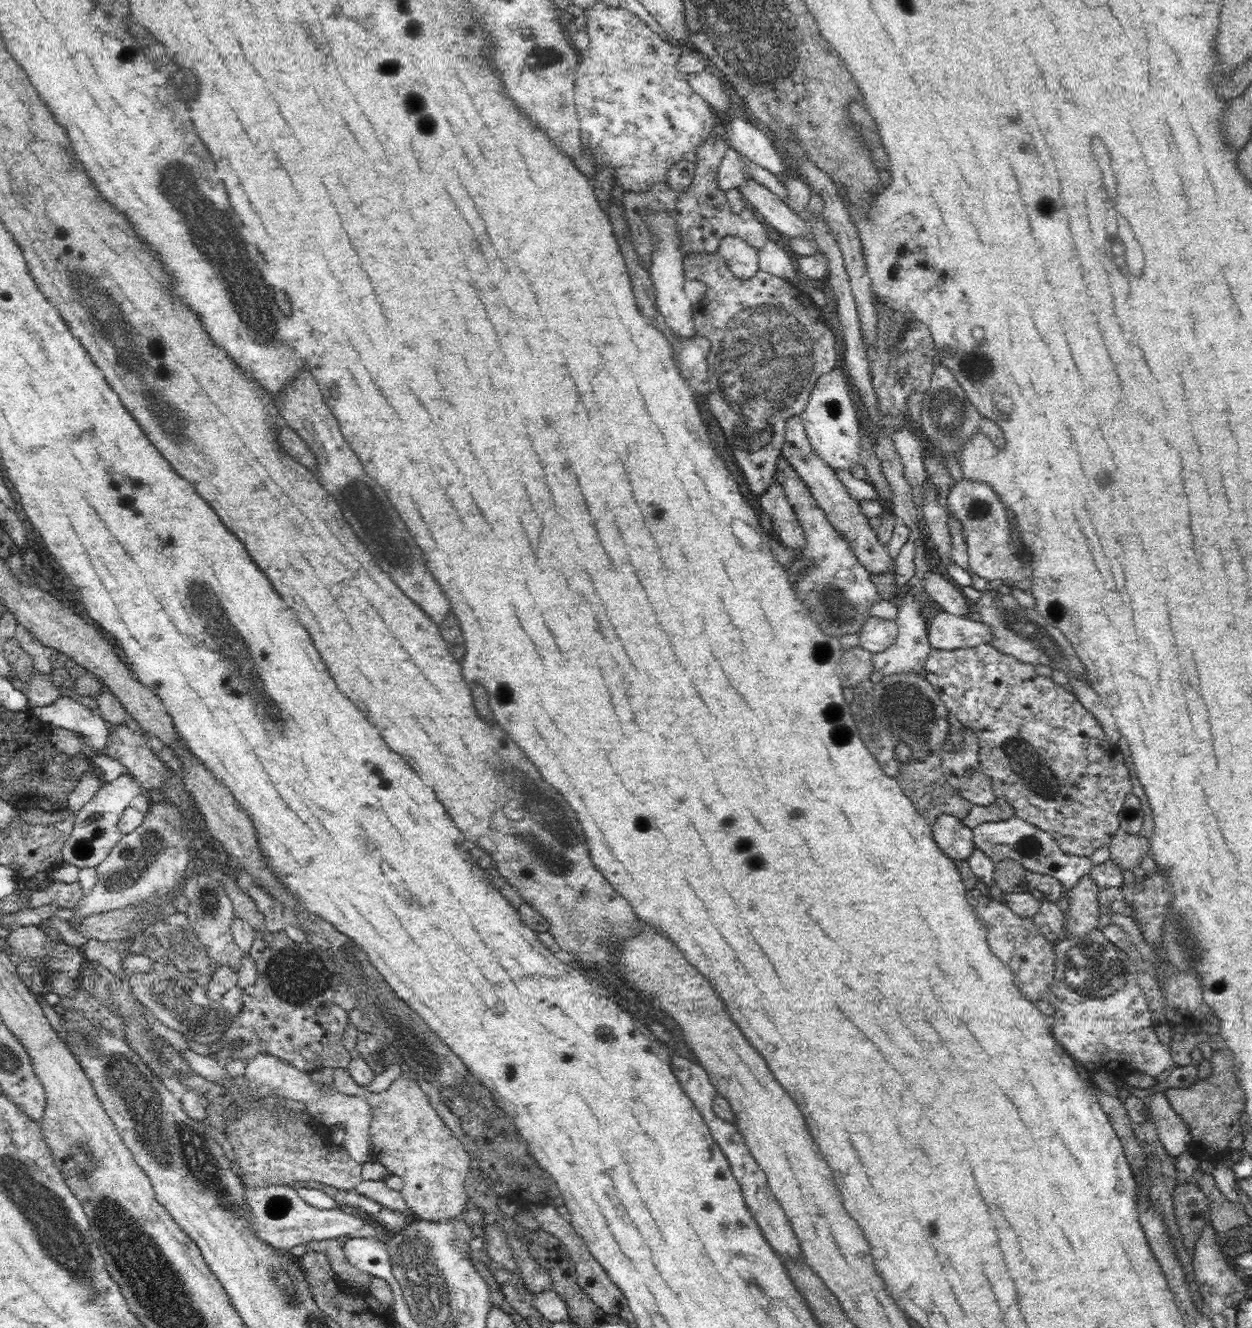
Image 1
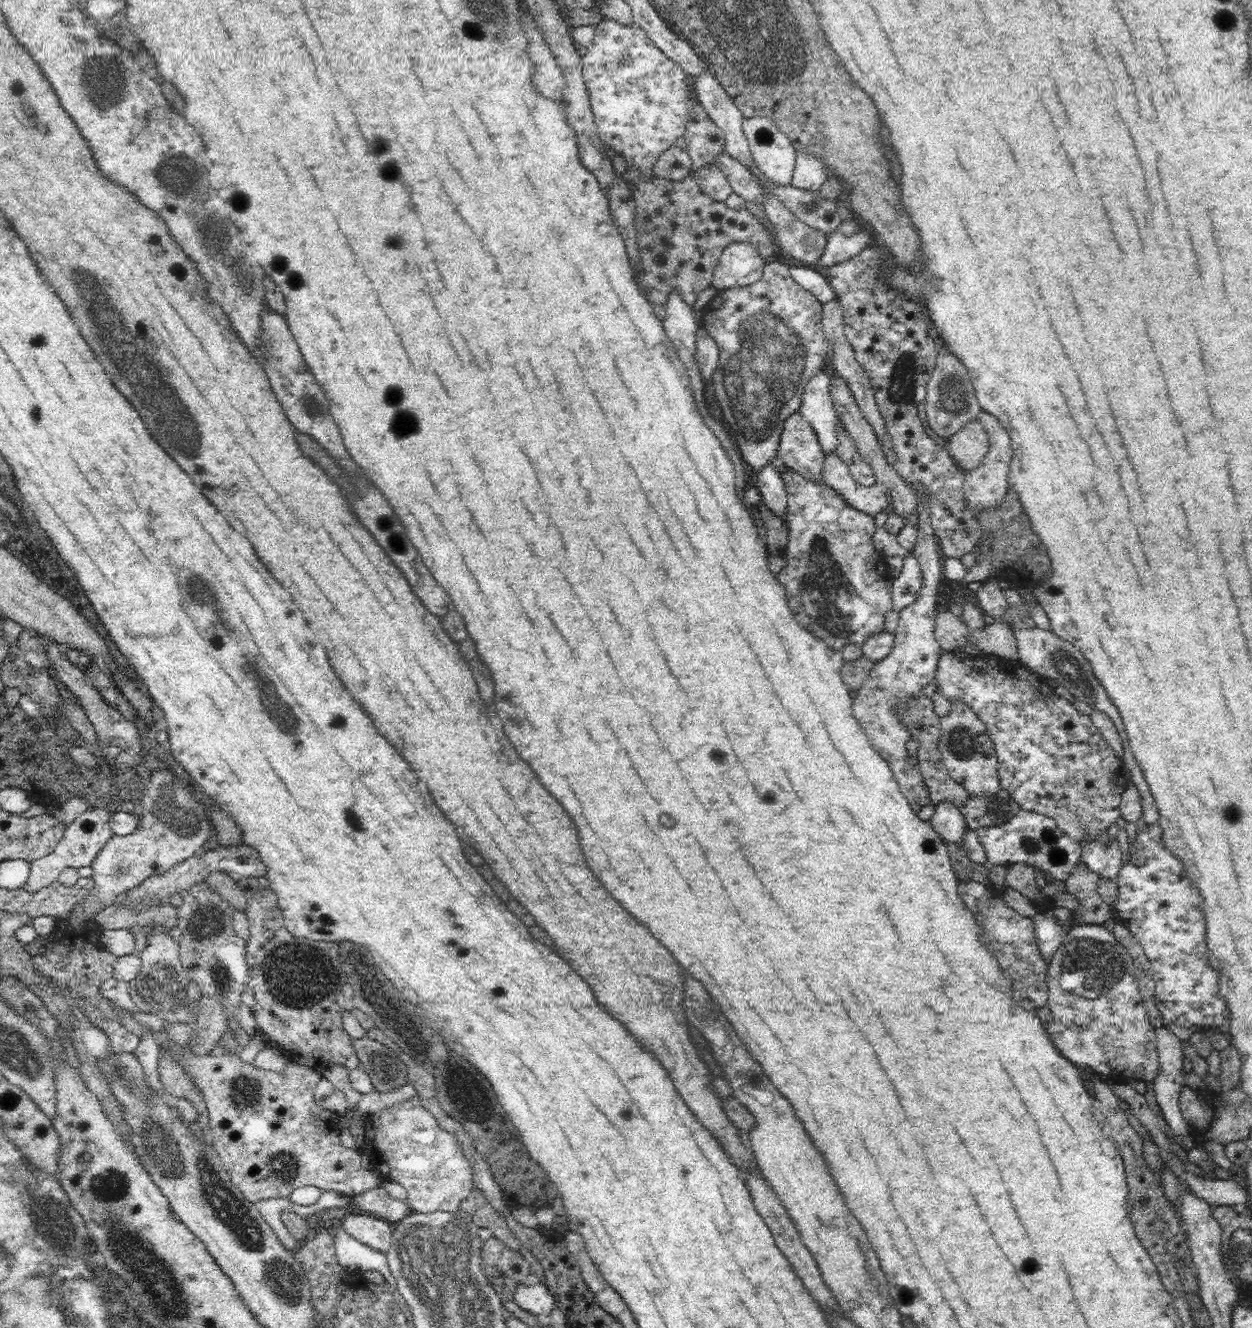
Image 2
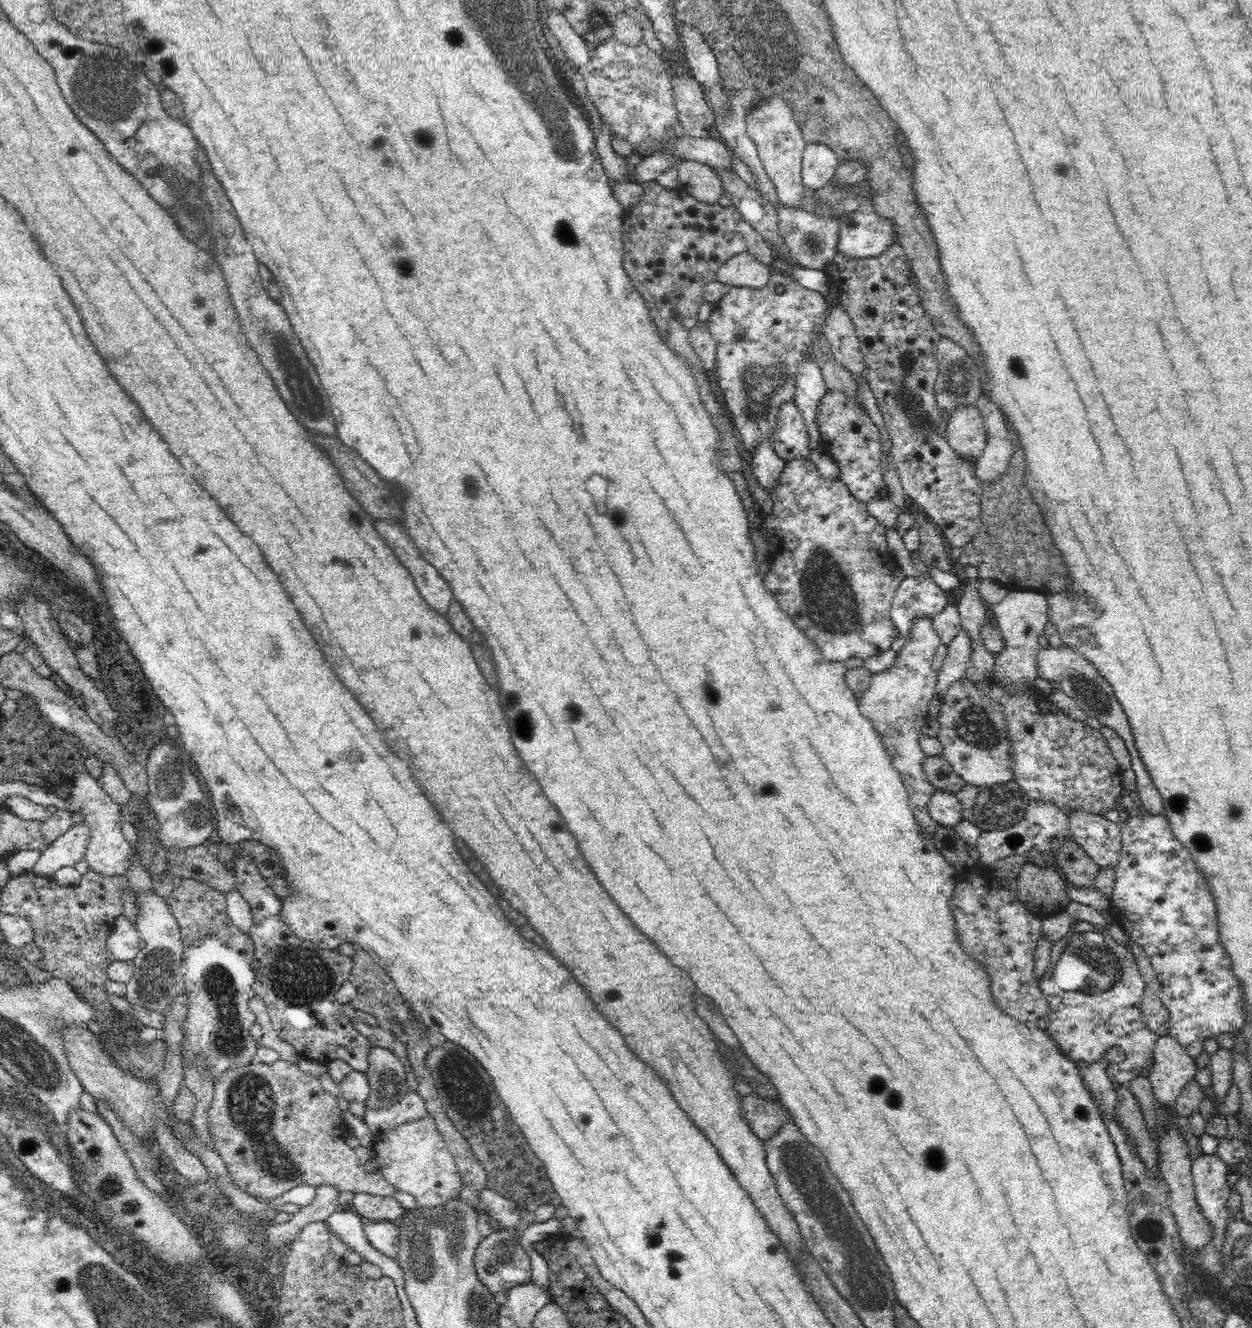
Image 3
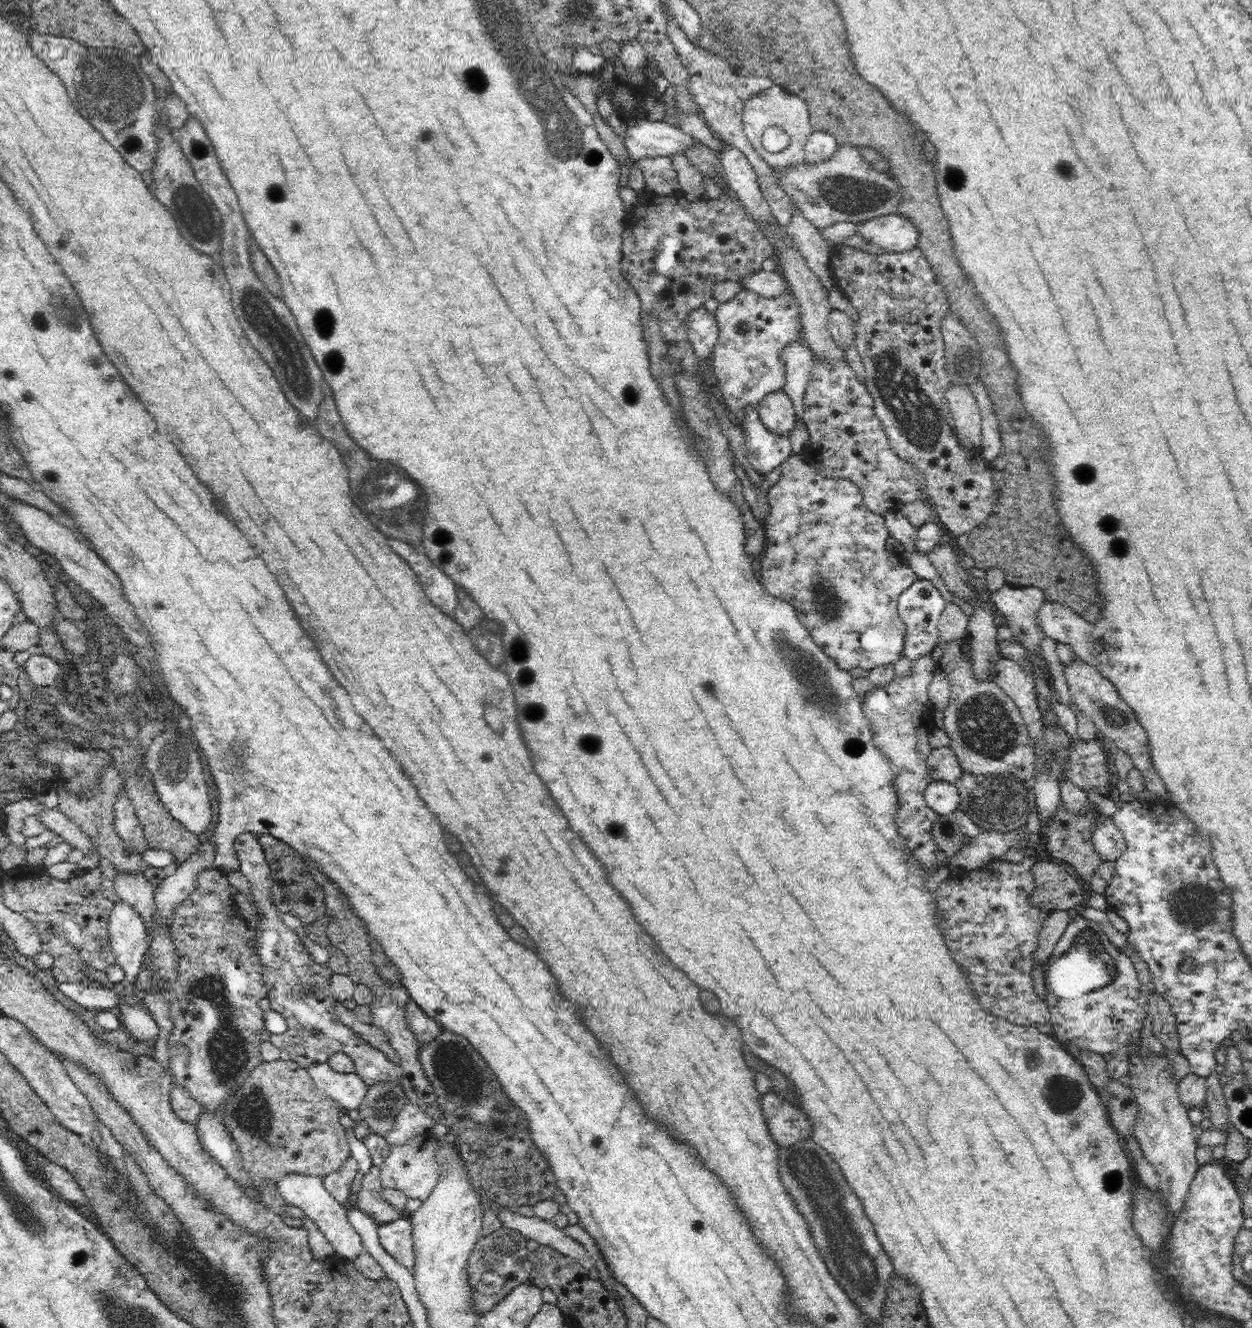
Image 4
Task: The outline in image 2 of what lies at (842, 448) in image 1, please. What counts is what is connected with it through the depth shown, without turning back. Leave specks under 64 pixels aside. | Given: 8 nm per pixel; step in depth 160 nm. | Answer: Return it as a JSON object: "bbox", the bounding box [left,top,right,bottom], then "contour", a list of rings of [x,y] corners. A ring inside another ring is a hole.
{"bbox":[799,370,838,454],"contour":[[[824,370],[813,376],[805,386],[799,413],[814,429],[825,454],[836,453],[838,448],[838,411],[830,399],[831,379]]]}

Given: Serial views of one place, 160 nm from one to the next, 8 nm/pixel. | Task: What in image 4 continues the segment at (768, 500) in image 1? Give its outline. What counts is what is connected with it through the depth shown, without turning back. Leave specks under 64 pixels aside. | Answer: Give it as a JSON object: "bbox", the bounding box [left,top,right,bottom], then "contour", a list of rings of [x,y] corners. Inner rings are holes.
{"bbox":[740,404,794,478],"contour":[[[748,404],[742,415],[744,422],[740,427],[745,438],[748,461],[752,469],[765,478],[794,455],[790,437],[770,432],[764,426],[757,407],[751,404]]]}

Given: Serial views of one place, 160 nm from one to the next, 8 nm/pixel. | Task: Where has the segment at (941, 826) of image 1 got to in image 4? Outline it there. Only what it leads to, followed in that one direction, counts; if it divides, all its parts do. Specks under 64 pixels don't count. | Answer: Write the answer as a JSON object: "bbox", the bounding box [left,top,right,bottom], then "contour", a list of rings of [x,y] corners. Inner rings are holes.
{"bbox":[924,780,960,815],"contour":[[[933,780],[924,790],[927,806],[938,815],[952,815],[960,805],[959,790],[945,780]]]}

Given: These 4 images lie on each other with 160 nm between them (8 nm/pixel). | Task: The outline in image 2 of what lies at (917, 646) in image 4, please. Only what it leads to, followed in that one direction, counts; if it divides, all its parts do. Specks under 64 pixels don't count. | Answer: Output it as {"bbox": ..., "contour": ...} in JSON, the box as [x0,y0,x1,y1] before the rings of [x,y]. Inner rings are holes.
{"bbox":[892,552,923,612],"contour":[[[912,552],[903,558],[903,566],[898,577],[893,578],[892,605],[893,610],[900,612],[912,602],[918,600],[923,576],[920,563]]]}

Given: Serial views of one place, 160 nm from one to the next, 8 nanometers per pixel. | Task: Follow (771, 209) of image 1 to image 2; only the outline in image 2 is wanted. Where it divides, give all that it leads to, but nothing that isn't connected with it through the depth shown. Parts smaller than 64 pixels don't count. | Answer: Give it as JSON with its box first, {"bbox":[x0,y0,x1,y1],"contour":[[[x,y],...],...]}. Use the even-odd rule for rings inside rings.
{"bbox":[714,152,764,204],"contour":[[[722,152],[714,164],[720,167],[720,171],[727,176],[728,182],[733,192],[741,196],[747,202],[757,202],[764,204],[764,189],[754,177],[753,172],[747,166],[744,166],[739,160],[732,158],[728,152]]]}

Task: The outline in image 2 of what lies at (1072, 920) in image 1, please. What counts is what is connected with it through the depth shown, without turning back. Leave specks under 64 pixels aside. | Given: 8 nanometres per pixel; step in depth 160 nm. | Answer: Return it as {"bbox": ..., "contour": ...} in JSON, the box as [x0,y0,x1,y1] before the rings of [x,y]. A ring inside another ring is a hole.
{"bbox":[1064,862,1118,925],"contour":[[[1080,862],[1064,881],[1066,890],[1078,899],[1079,905],[1071,918],[1080,925],[1102,925],[1106,920],[1118,921],[1113,908],[1097,891],[1099,880],[1098,874]]]}

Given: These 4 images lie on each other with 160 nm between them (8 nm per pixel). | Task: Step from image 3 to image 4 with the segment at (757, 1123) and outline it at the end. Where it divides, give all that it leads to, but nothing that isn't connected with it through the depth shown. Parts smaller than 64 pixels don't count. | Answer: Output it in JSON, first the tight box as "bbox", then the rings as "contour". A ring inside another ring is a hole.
{"bbox":[761,1090,812,1147],"contour":[[[770,1090],[761,1099],[769,1133],[778,1146],[787,1147],[811,1138],[812,1124],[798,1106]]]}

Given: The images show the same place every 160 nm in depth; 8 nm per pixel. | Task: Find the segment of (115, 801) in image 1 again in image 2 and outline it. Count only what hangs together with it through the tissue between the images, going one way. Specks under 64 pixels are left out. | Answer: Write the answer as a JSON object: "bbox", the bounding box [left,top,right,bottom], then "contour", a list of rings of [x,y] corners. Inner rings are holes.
{"bbox":[24,806,115,892],"contour":[[[93,806],[87,809],[82,815],[76,817],[72,824],[67,826],[63,838],[50,854],[43,856],[42,859],[34,859],[30,865],[30,876],[24,887],[30,892],[38,892],[42,888],[58,881],[59,875],[66,868],[91,867],[95,862],[100,848],[108,843],[113,836],[109,826],[110,818],[115,814],[115,810],[110,807]]]}

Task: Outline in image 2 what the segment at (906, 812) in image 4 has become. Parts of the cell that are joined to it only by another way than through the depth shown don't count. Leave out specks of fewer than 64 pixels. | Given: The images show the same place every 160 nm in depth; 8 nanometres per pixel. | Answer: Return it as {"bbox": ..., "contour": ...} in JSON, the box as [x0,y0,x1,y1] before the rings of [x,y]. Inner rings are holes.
{"bbox":[853,483,944,814],"contour":[[[922,483],[915,484],[914,487],[919,502],[919,521],[917,524],[916,546],[913,548],[912,553],[920,563],[923,576],[920,596],[918,596],[916,602],[912,602],[912,605],[908,605],[899,612],[899,621],[896,631],[893,633],[893,647],[882,660],[876,662],[871,668],[870,678],[865,680],[865,683],[857,692],[858,695],[853,699],[853,715],[862,725],[862,729],[864,729],[866,736],[870,739],[872,748],[874,748],[876,752],[879,752],[879,755],[882,756],[884,760],[887,760],[897,783],[900,785],[900,792],[904,793],[905,798],[910,801],[911,808],[914,812],[919,814],[921,808],[932,804],[932,801],[930,801],[930,794],[923,774],[921,773],[917,757],[911,757],[908,755],[908,751],[906,751],[906,743],[911,739],[911,734],[908,732],[903,720],[901,720],[901,714],[899,714],[899,712],[902,711],[900,704],[903,704],[903,702],[907,701],[910,697],[915,697],[915,695],[922,693],[922,689],[926,684],[933,683],[935,680],[937,662],[941,657],[940,654],[944,652],[936,640],[935,632],[933,631],[937,617],[936,598],[938,584],[940,584],[944,576],[942,575],[943,568],[940,567],[942,566],[942,564],[940,564],[941,545],[939,544],[939,538],[934,532],[934,527],[932,527],[930,511],[928,511],[928,501],[922,497],[922,494],[926,494],[926,487],[924,487]]]}

